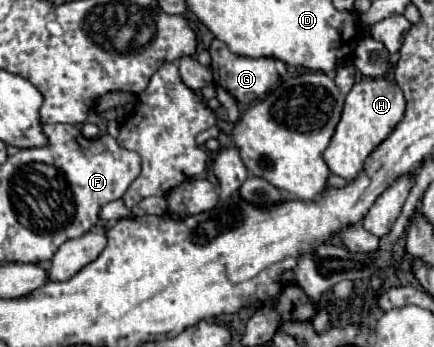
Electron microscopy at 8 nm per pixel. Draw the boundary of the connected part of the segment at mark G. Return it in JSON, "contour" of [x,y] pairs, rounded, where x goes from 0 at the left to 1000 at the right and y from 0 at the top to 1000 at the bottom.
{"contour":[[[493,112],[484,124],[484,159],[488,159],[488,210],[493,210],[493,239],[516,251],[548,297],[581,297],[615,271],[618,256],[661,210],[661,190],[643,170],[629,164],[599,164],[599,170],[576,170],[553,159],[539,159],[507,112]]]}

